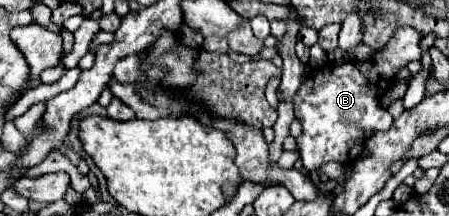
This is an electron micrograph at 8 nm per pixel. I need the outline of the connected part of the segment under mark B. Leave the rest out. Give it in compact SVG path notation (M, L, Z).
M398 27L384 49L372 55L372 61L326 63L312 69L304 85L294 95L294 117L302 123L302 135L296 139L304 165L324 165L336 161L352 165L364 149L362 131L390 129L392 115L380 109L380 97L396 81L400 69L420 59L420 33L412 27Z

